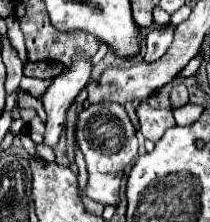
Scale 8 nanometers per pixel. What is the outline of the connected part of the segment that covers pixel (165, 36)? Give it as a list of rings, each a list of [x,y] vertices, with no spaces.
[[[166,25],[162,29],[156,29],[156,31],[150,31],[146,35],[146,57],[144,61],[146,63],[154,63],[156,59],[160,59],[166,51],[168,51],[168,45],[172,43],[172,35],[174,35],[174,27],[172,25]]]

